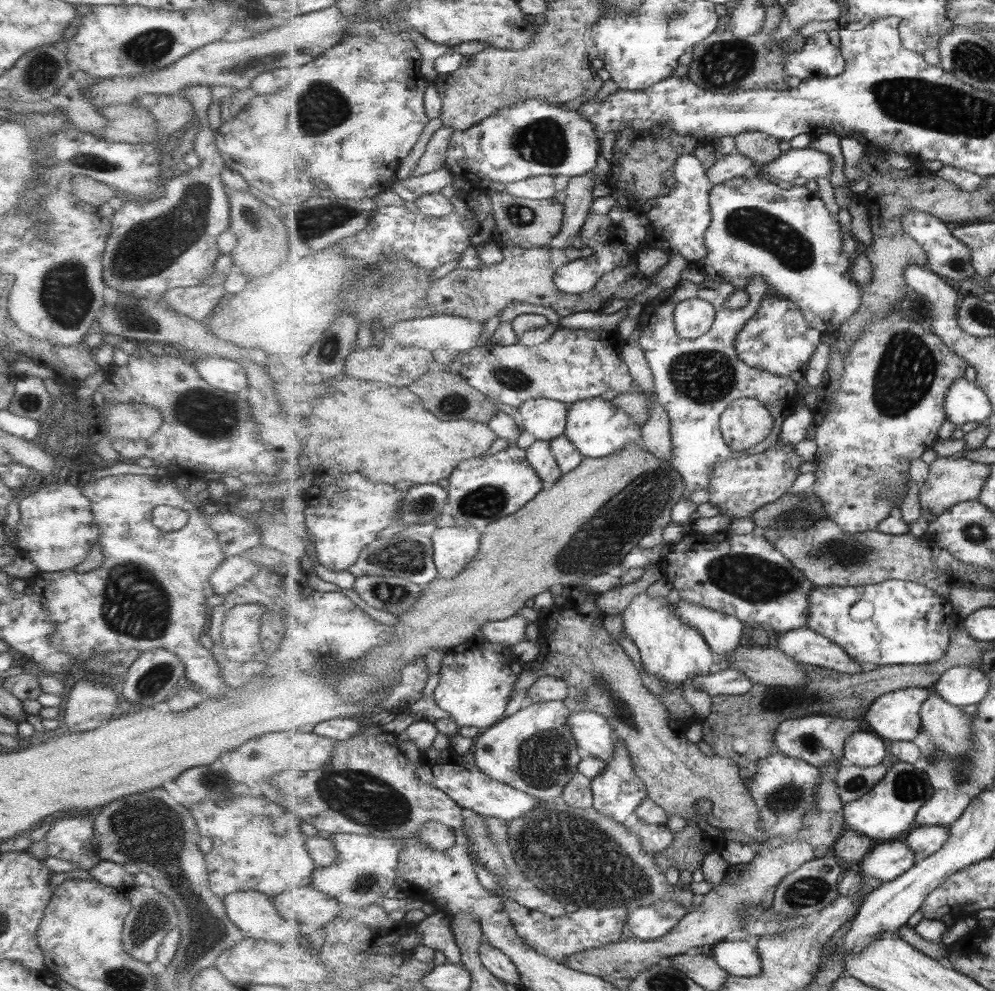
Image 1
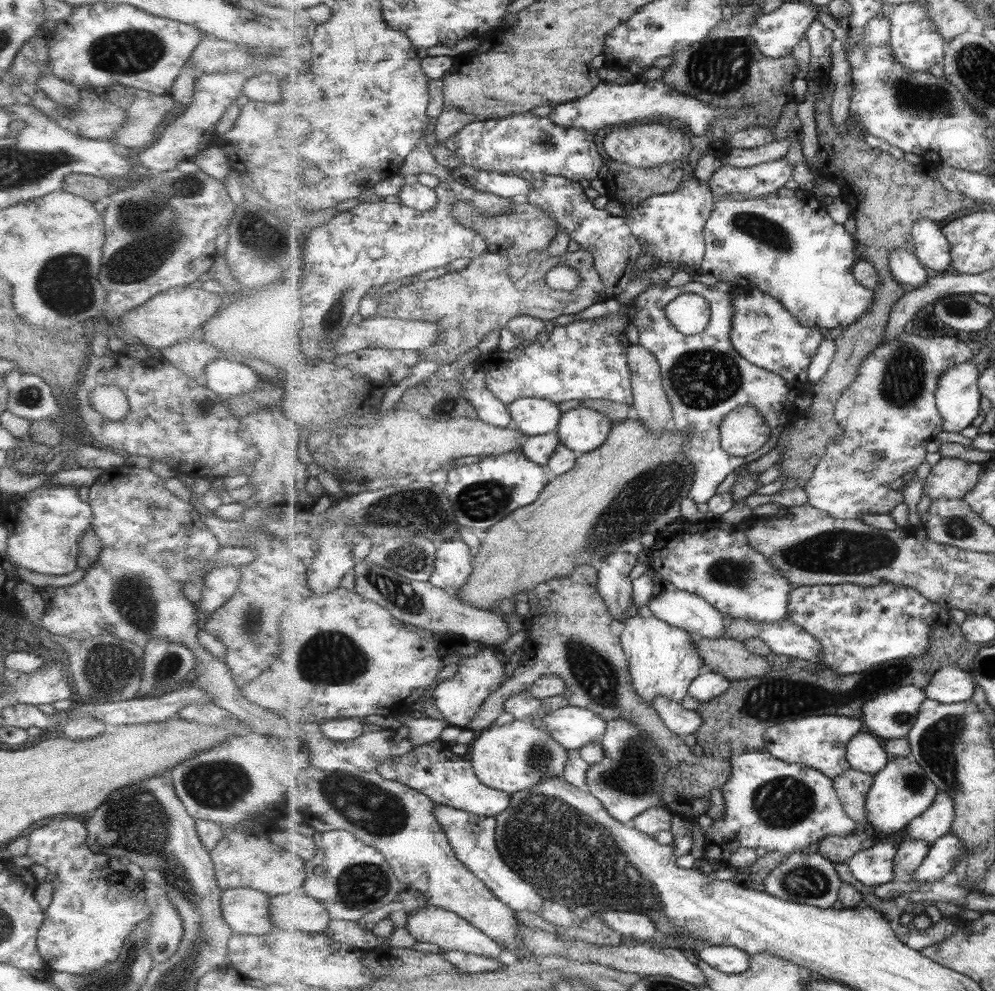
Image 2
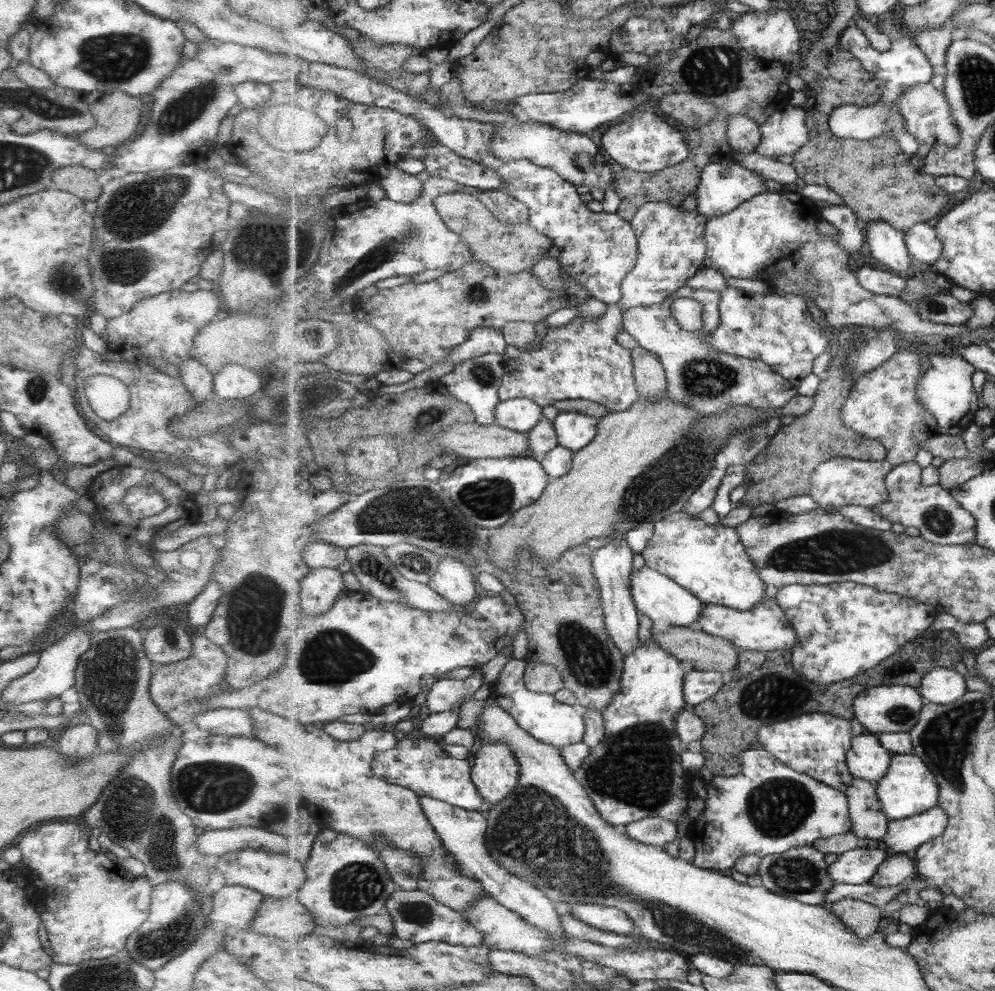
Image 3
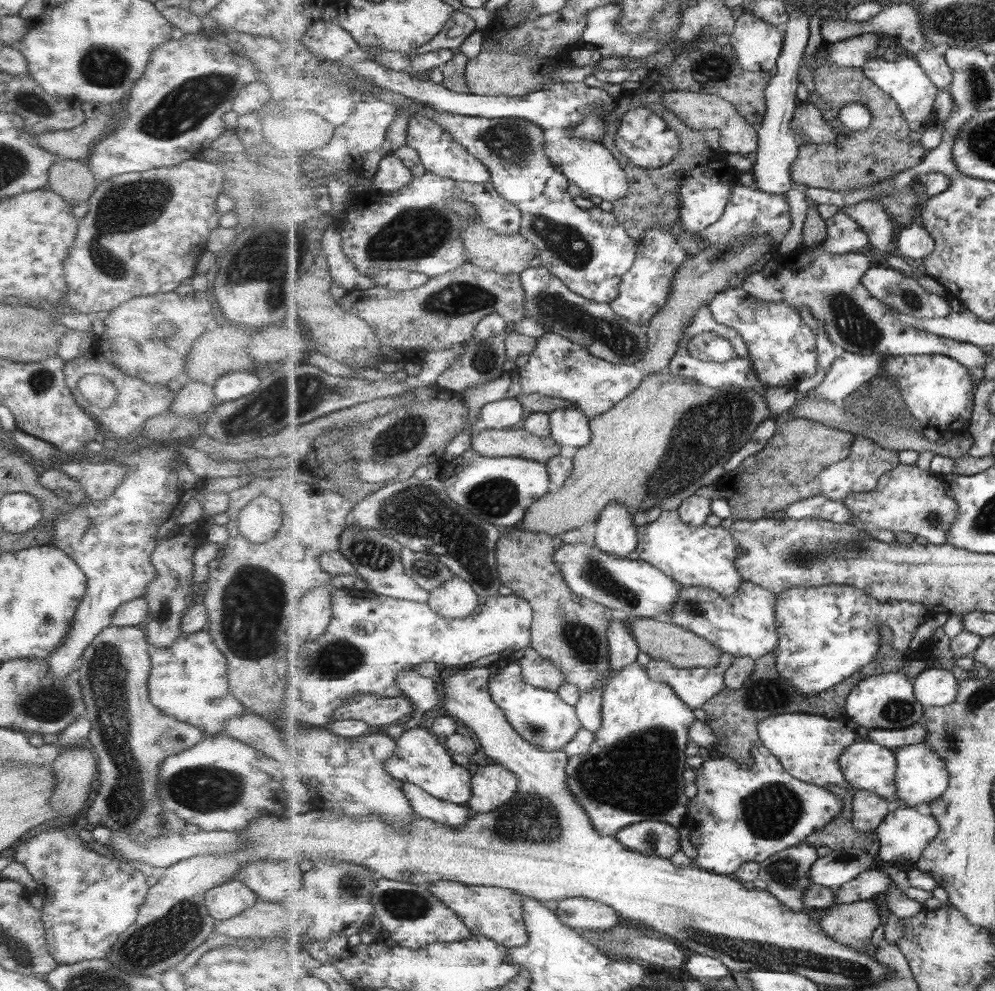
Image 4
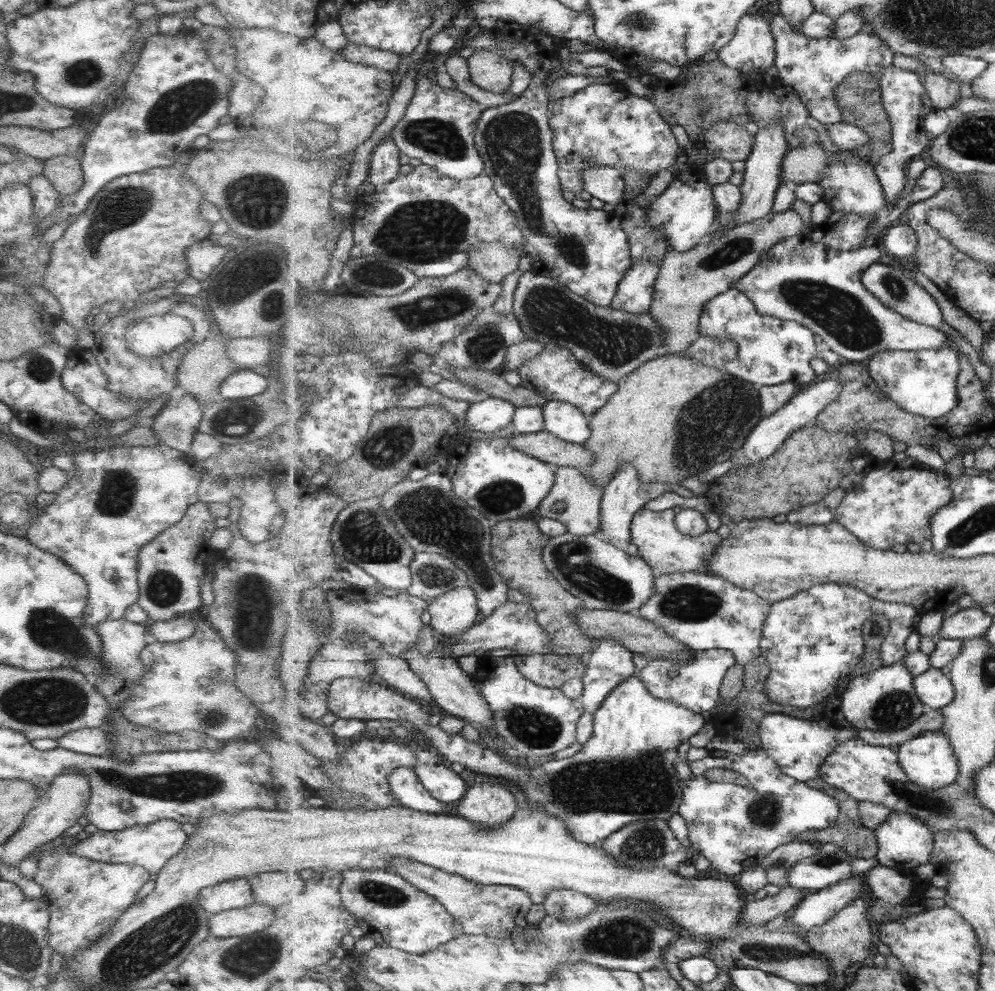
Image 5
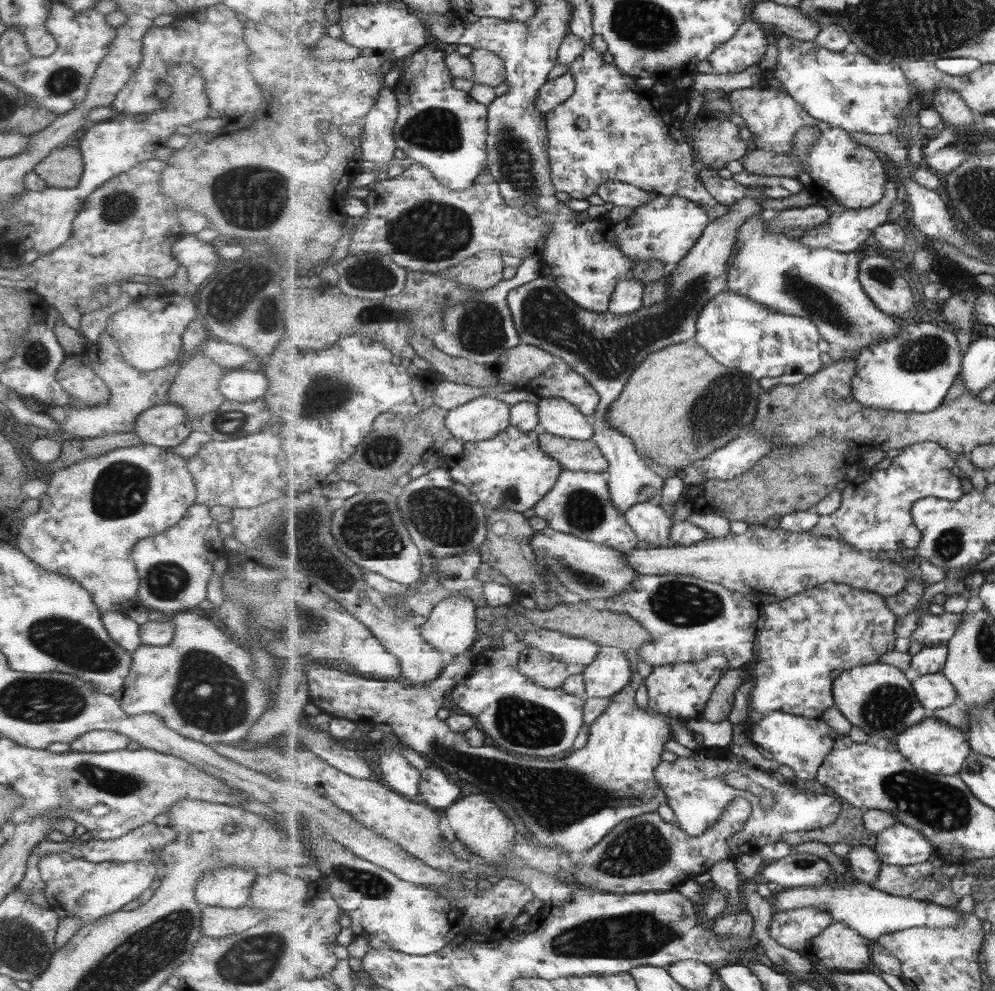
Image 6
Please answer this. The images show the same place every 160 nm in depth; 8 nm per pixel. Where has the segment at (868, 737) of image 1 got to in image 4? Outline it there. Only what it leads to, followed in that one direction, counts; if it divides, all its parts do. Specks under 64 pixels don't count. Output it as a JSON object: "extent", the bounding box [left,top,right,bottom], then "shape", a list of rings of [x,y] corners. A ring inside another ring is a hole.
{"extent":[840,739,899,804],"shape":[[[864,739],[852,744],[840,756],[840,765],[852,790],[870,790],[891,802],[899,804],[898,786],[896,785],[897,759],[896,750],[885,748],[885,745]]]}

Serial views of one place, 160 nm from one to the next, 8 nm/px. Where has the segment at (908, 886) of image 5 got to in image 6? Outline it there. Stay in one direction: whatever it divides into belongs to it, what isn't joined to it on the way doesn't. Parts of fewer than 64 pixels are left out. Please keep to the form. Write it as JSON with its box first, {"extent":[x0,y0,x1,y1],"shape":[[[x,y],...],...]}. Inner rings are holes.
{"extent":[846,845,882,885],"shape":[[[859,845],[852,847],[847,854],[846,863],[854,878],[866,885],[871,885],[879,878],[882,860],[873,847]]]}

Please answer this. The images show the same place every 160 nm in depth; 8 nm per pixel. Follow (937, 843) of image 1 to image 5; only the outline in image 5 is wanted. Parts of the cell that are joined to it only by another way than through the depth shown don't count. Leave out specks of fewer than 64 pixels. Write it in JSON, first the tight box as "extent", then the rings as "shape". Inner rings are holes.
{"extent":[792,876,864,934],"shape":[[[856,876],[807,895],[792,911],[792,928],[804,934],[823,926],[857,899],[864,884],[864,878]]]}

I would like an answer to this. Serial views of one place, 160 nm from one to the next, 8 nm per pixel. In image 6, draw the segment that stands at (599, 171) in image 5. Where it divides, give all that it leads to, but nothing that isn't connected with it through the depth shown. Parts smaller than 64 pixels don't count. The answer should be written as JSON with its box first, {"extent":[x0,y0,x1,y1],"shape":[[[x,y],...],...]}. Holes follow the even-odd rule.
{"extent":[597,180,654,208],"shape":[[[607,180],[597,191],[597,195],[605,202],[611,202],[615,206],[628,206],[637,208],[649,204],[654,194],[641,188],[626,184],[621,181]]]}

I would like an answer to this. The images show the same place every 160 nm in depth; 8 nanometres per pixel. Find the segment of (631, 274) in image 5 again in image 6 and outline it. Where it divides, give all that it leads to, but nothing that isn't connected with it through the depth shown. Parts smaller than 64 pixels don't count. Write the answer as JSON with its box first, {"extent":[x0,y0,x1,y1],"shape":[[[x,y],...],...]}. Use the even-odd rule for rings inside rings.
{"extent":[608,274,646,316],"shape":[[[633,274],[623,279],[613,293],[608,310],[617,316],[631,315],[644,306],[643,295],[646,285]]]}

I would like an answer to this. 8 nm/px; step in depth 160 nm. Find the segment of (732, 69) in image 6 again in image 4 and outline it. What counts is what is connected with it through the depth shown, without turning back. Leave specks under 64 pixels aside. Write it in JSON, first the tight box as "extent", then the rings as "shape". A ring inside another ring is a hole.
{"extent":[729,10,785,72],"shape":[[[743,10],[736,19],[736,30],[729,37],[741,68],[757,72],[769,72],[777,67],[778,60],[784,47],[785,32],[778,26]]]}

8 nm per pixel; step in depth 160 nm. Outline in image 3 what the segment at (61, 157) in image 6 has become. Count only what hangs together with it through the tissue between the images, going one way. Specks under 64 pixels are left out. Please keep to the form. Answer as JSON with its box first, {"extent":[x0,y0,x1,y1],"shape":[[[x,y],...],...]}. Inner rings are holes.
{"extent":[51,166,100,201],"shape":[[[82,166],[56,168],[51,174],[52,188],[70,193],[82,201],[94,201],[100,194],[98,172]]]}

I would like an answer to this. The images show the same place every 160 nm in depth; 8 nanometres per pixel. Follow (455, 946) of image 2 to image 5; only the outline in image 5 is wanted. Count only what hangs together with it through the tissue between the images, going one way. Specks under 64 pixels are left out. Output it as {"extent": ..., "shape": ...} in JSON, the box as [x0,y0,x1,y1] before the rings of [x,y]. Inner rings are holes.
{"extent":[340,870,464,954],"shape":[[[347,870],[343,871],[343,878],[340,893],[346,909],[358,920],[365,934],[375,937],[380,944],[399,948],[409,954],[427,954],[464,933],[462,924],[441,901],[399,874],[387,870]]]}

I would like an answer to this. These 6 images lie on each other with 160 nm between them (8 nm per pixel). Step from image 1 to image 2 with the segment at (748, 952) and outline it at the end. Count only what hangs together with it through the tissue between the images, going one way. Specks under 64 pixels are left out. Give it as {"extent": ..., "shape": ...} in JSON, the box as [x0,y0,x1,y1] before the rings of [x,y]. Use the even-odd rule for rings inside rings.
{"extent":[697,945,751,974],"shape":[[[707,945],[701,947],[697,955],[713,968],[729,974],[742,973],[750,967],[751,956],[734,946]]]}

